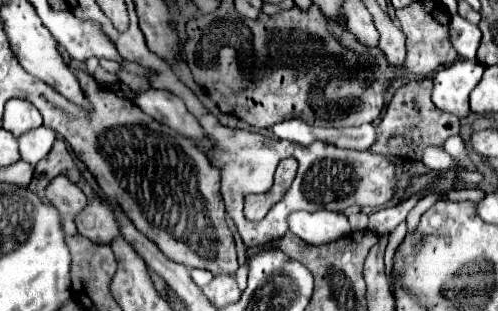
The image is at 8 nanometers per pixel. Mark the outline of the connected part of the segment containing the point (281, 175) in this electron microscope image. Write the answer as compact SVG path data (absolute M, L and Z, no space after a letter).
M287 157L287 159L281 160L279 165L277 165L277 171L275 171L275 185L265 195L261 195L261 207L253 209L251 201L247 201L247 197L245 197L245 211L251 211L253 217L257 217L257 215L263 217L267 213L267 209L275 201L279 201L283 197L283 193L289 189L289 185L293 183L293 177L297 173L297 169L298 162L294 158Z

